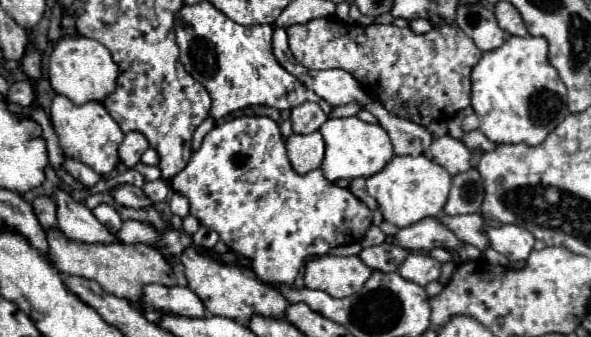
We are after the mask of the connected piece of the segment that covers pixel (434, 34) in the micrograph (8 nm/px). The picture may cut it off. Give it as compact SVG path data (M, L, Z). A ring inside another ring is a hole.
M317 18L307 24L295 24L287 28L289 36L289 50L295 60L311 70L327 70L327 68L343 68L345 72L353 74L361 84L371 86L371 94L377 96L389 114L413 120L415 124L429 126L433 120L439 118L453 118L457 112L465 110L471 100L471 70L481 60L483 52L457 28L455 24L439 24L433 26L427 34L415 34L411 28L397 28L393 32L393 24L385 28L373 28L373 40L367 38L365 28L351 26L351 30L335 18Z

